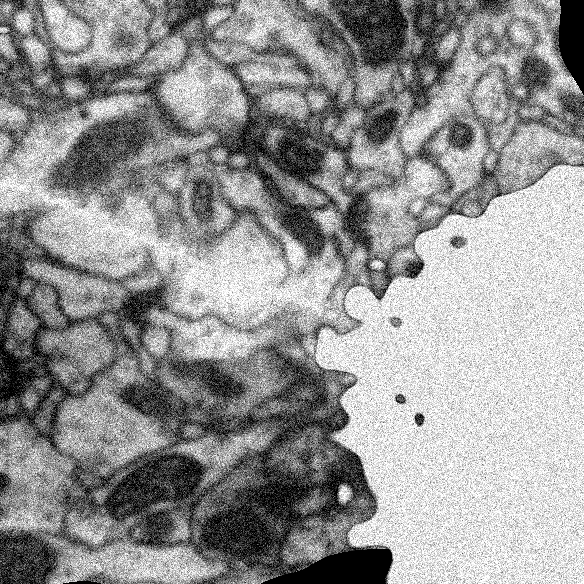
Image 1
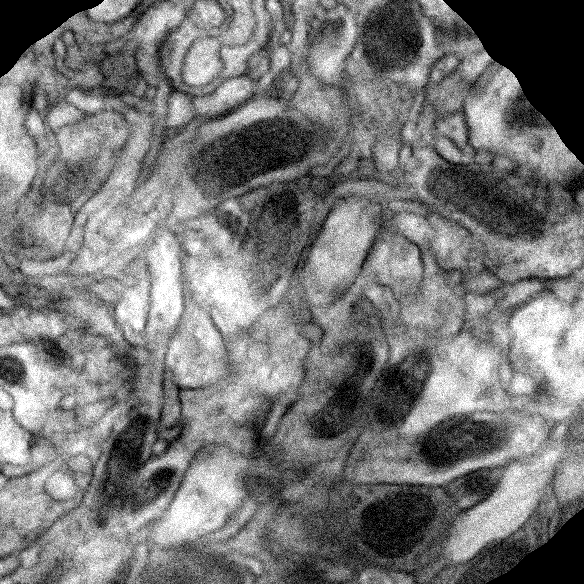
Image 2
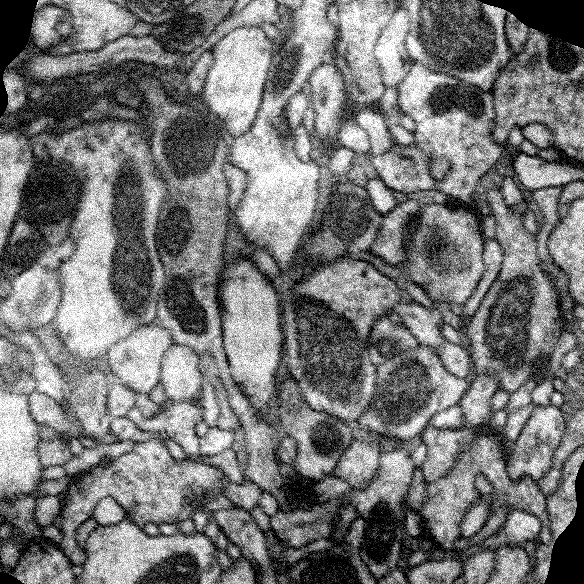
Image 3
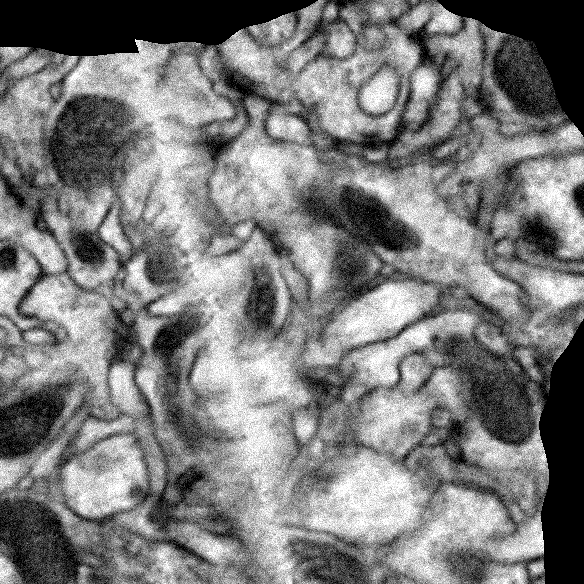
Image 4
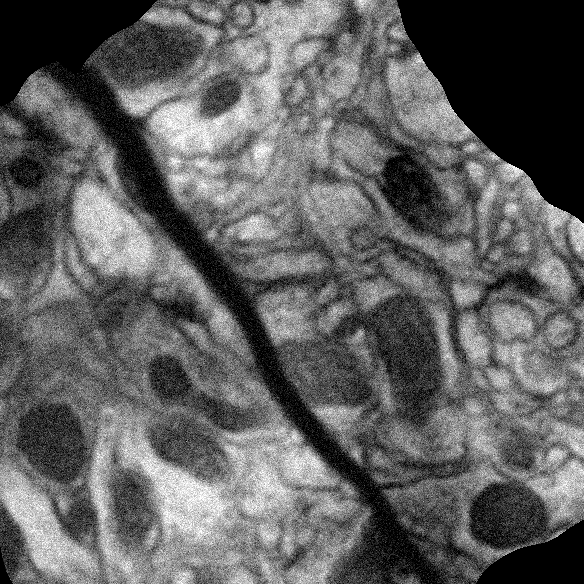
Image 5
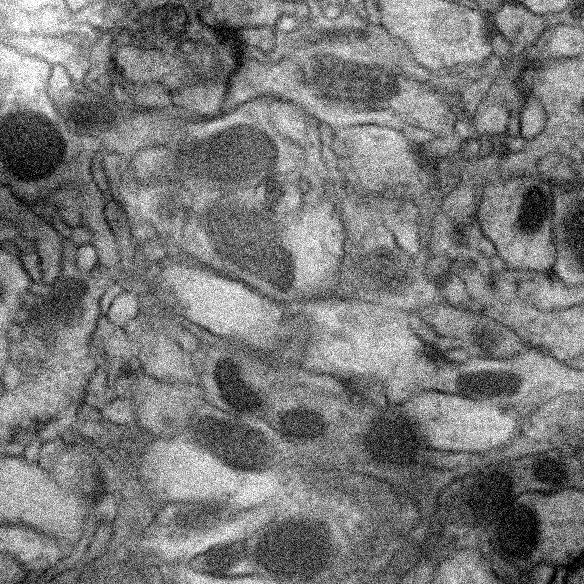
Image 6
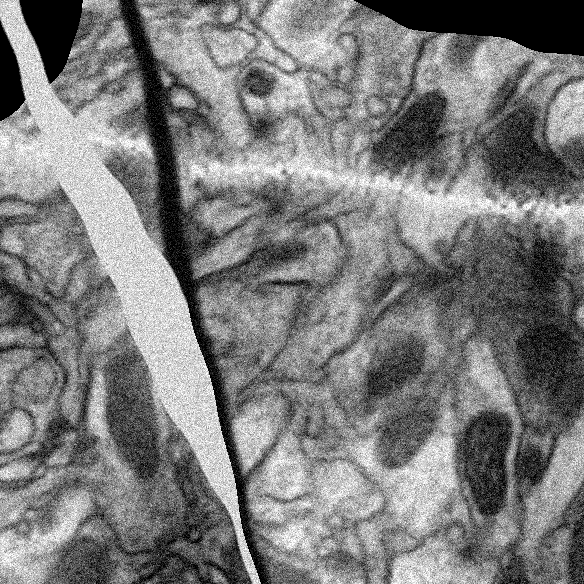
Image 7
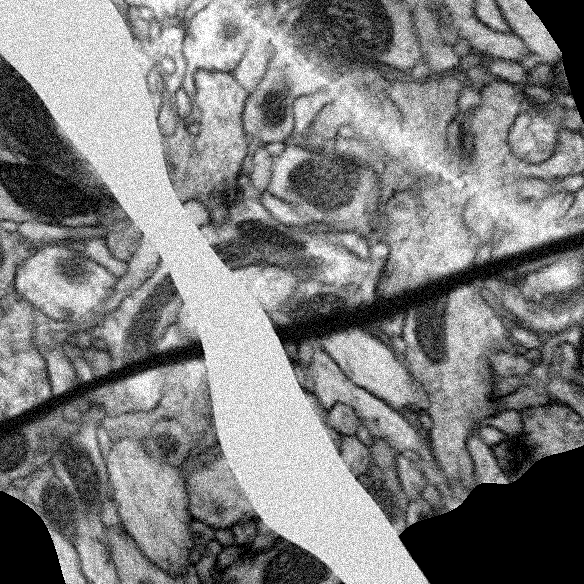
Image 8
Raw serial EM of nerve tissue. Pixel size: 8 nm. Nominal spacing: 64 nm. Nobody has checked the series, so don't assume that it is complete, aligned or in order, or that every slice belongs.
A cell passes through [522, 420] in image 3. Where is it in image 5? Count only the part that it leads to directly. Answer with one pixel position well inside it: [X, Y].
[498, 252]

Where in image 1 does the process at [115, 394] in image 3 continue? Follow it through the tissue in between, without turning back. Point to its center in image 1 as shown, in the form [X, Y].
[30, 393]

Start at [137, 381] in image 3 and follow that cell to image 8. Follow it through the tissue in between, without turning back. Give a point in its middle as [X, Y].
[221, 494]

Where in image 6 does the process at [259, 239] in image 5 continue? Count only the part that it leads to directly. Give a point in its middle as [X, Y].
[406, 237]

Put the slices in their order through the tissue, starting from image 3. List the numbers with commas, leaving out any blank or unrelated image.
3, 6, 5, 2, 7, 1, 4, 8

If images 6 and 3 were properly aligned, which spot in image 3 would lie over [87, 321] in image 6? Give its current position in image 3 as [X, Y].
[188, 470]

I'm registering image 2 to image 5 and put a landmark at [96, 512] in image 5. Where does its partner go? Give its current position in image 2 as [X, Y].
[465, 472]

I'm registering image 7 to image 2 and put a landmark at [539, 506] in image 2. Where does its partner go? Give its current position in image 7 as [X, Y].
[570, 508]

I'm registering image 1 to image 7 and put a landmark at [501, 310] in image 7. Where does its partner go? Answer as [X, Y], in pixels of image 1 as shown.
[297, 448]

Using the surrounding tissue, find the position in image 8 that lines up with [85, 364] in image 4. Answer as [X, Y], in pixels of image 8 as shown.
[183, 172]

